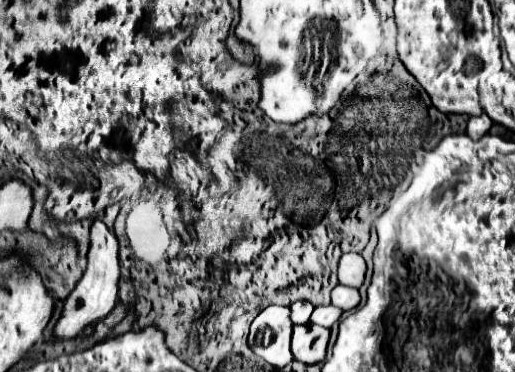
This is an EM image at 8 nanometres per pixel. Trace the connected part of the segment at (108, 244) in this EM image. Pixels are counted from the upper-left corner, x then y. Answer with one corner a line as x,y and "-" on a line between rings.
96,219
90,225
90,249
88,249
88,265
84,269
82,279
78,281
76,289
68,295
64,303
64,311
60,321
56,323
54,335
58,339
72,339
84,331
84,327
104,319
114,305
118,303
118,281
120,281
120,263
118,263
118,239
116,235

